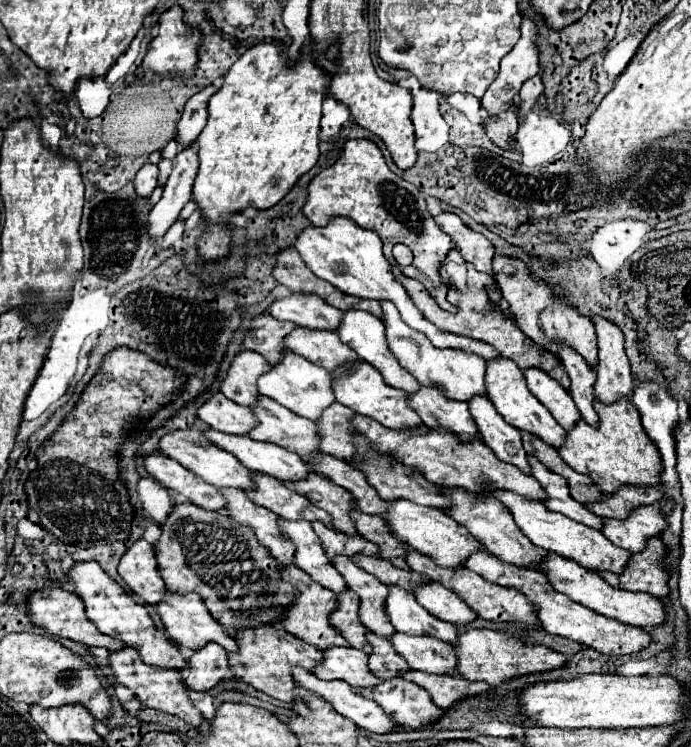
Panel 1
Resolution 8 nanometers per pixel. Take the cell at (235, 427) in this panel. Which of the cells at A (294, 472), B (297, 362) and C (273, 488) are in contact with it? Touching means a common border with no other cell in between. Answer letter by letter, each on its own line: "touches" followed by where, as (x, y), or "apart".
A: touches (228, 433)
B: apart
C: apart

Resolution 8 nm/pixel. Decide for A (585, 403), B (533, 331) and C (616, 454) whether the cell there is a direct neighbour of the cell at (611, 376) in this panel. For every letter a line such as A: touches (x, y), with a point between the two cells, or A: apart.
A: touches (594, 386)
B: touches (596, 342)
C: touches (613, 403)

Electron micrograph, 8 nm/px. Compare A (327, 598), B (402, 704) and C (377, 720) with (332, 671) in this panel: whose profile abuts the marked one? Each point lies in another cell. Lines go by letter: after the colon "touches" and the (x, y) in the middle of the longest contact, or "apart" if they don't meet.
A: touches (335, 646)
B: touches (371, 688)
C: touches (334, 679)

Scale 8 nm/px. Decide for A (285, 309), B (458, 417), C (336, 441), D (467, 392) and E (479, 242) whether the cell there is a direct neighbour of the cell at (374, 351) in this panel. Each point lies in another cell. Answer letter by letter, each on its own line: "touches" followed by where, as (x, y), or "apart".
A: touches (339, 321)
B: touches (414, 390)
C: apart
D: touches (396, 356)
E: apart

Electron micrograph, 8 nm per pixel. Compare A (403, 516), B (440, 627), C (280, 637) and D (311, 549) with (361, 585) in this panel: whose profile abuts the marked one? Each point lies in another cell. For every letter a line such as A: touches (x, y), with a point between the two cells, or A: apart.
A: apart
B: touches (387, 613)
C: apart
D: touches (340, 574)

